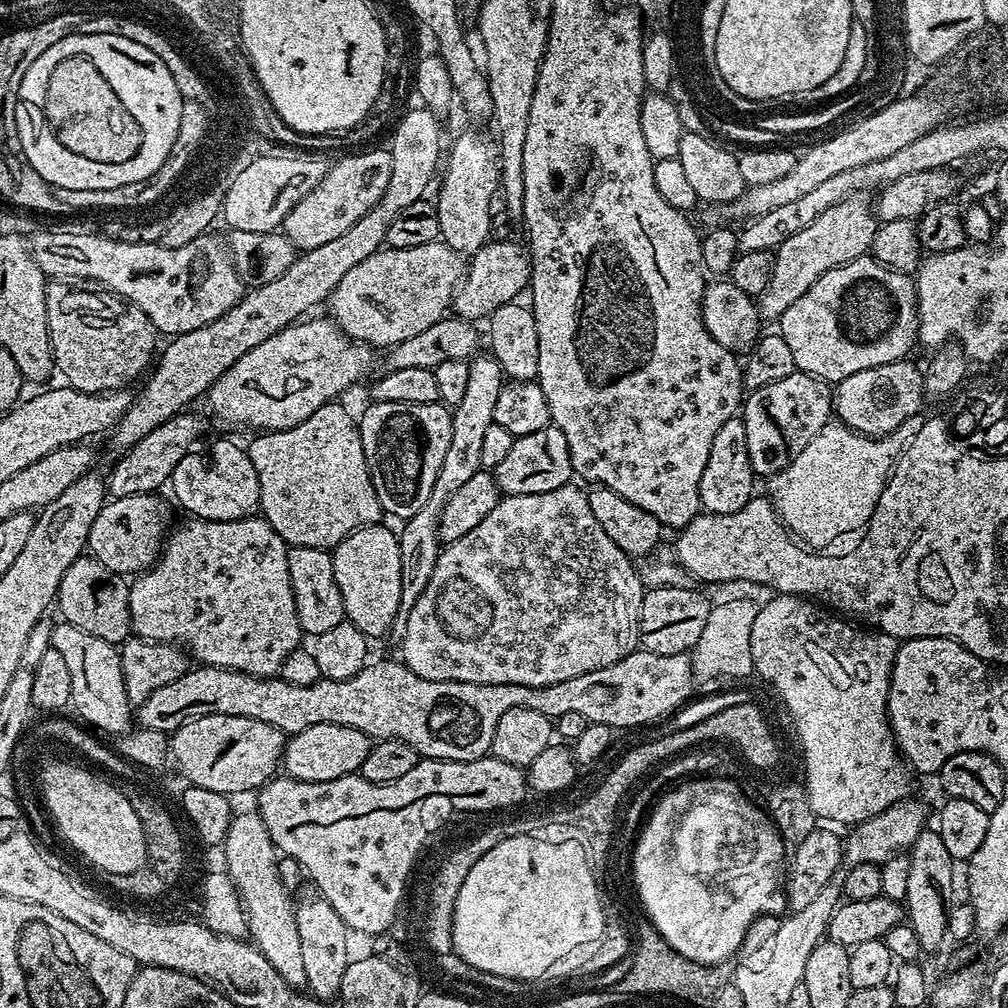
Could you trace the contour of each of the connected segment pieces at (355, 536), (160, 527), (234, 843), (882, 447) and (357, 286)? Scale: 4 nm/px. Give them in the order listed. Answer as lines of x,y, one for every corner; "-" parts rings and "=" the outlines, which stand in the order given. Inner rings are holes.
383,523
371,524
351,532
341,544
331,549
334,582
342,594
344,615
362,634
369,638
384,636
388,627
401,615
402,558
400,538
=
151,492
117,500
109,499
98,518
94,518
94,526
90,526
88,548
91,555
102,562
102,566
125,578
148,571
159,560
173,523
173,505
169,504
160,494
=
240,811
233,817
230,830
222,845
224,851
225,871
232,880
236,891
240,896
242,905
245,907
245,916
248,920
248,934
251,941
259,949
268,962
274,966
276,973
282,977
294,990
302,990
307,987
306,974
304,972
303,957
298,936
297,920
294,902
289,898
288,892
278,872
278,850
266,830
259,813
=
923,415
911,416
902,422
898,429
899,434
879,438
863,436
862,433
855,432
839,422
828,423
799,454
789,460
781,472
777,472
767,481
766,495
775,506
777,517
793,537
799,538
812,550
827,549
824,547
834,543
839,536
848,536
856,531
859,533
867,528
868,519
874,514
874,506
878,506
878,498
892,474
897,456
900,455
906,441
912,440
914,434
922,430
924,422
=
440,240
413,248
385,246
343,275
330,297
330,316
351,340
388,350
445,319
461,279
461,257

